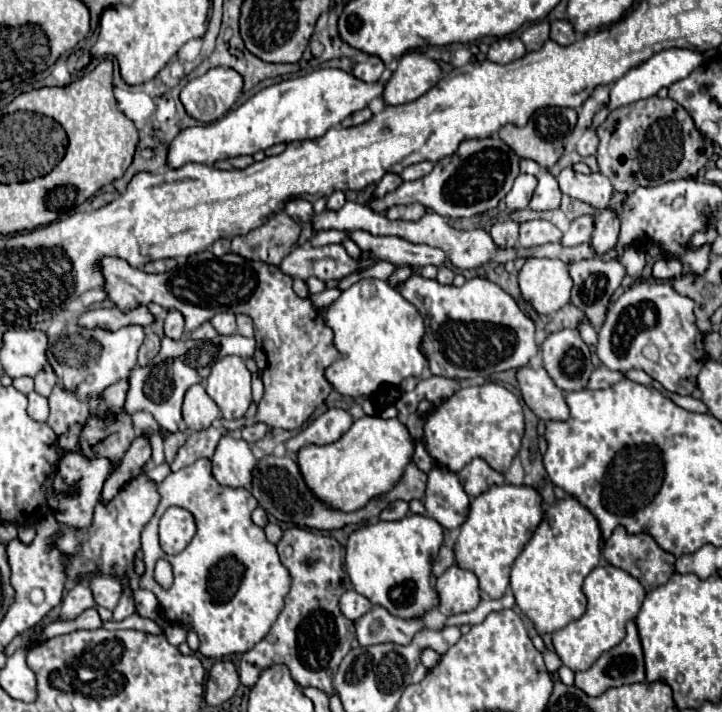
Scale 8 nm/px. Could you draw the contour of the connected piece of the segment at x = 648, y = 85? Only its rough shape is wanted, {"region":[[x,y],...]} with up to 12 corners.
{"region":[[672,48],[614,82],[610,102],[590,124],[612,110],[656,96],[686,78],[704,56]]}

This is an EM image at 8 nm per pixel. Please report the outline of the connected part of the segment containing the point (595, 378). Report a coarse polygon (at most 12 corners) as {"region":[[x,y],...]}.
{"region":[[598,368],[590,374],[590,390],[608,388],[624,378],[620,372]]}

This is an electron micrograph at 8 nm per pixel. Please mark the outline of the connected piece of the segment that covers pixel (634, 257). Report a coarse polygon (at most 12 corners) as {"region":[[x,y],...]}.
{"region":[[629,247],[621,258],[626,274],[639,275],[646,265],[646,255]]}

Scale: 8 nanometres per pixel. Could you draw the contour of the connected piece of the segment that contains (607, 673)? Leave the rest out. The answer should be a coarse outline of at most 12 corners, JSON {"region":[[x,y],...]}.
{"region":[[636,624],[574,686],[588,696],[644,682]]}

